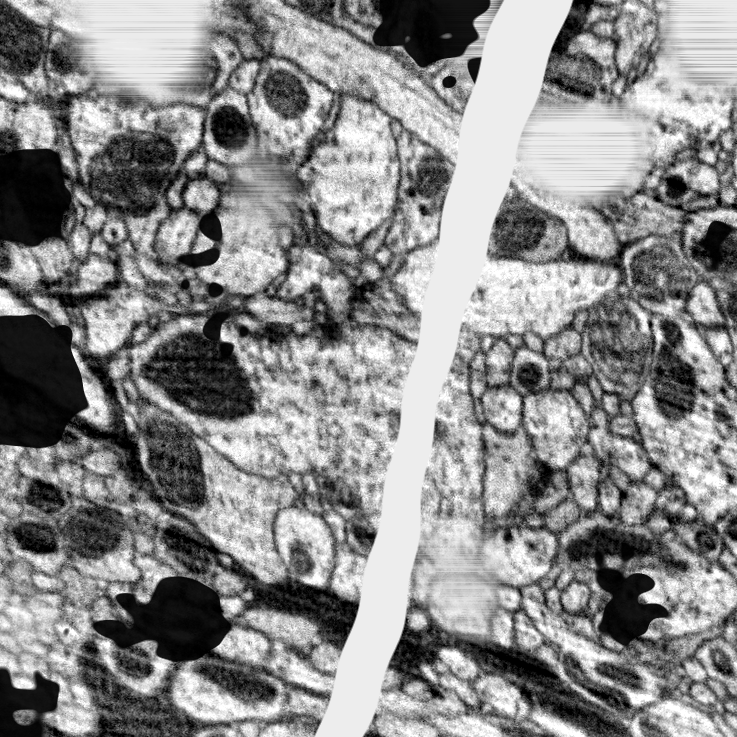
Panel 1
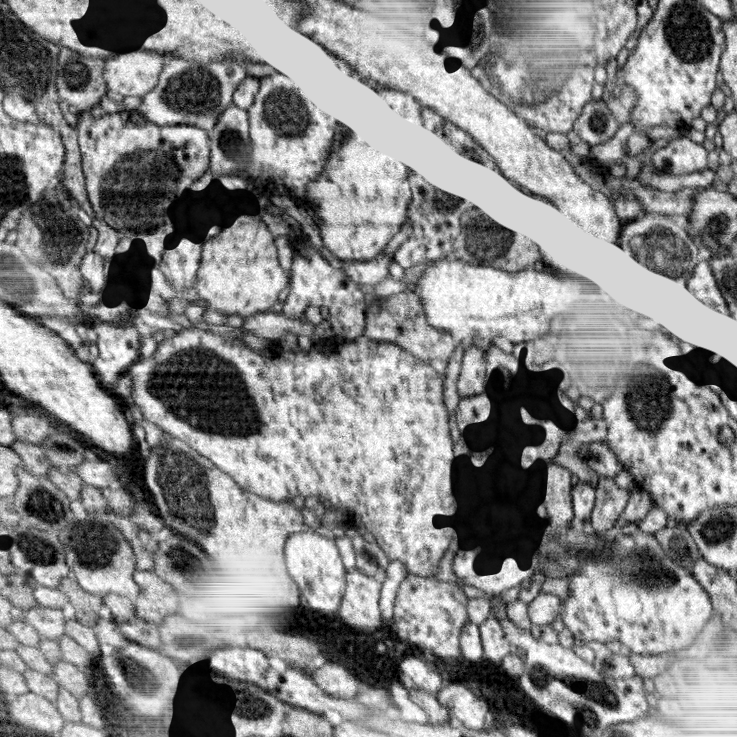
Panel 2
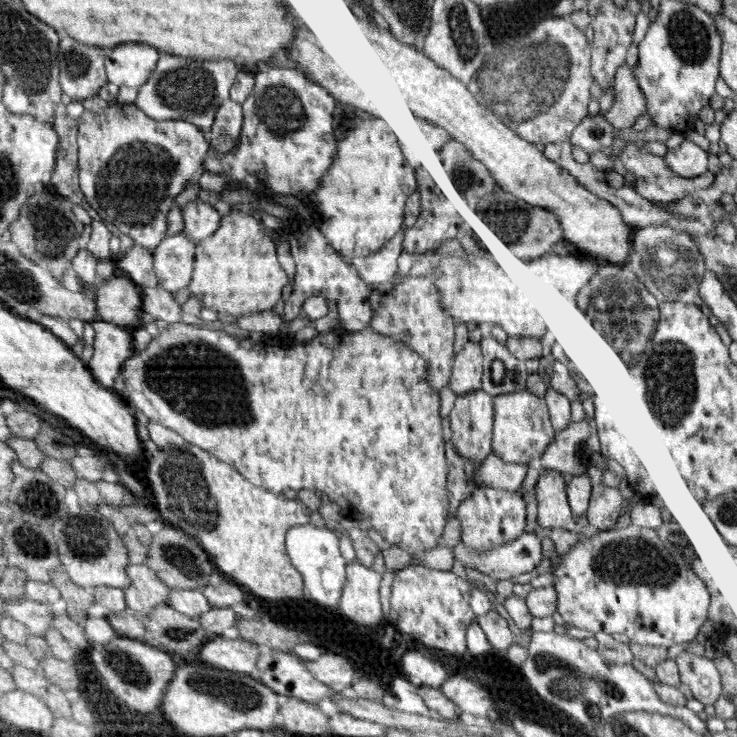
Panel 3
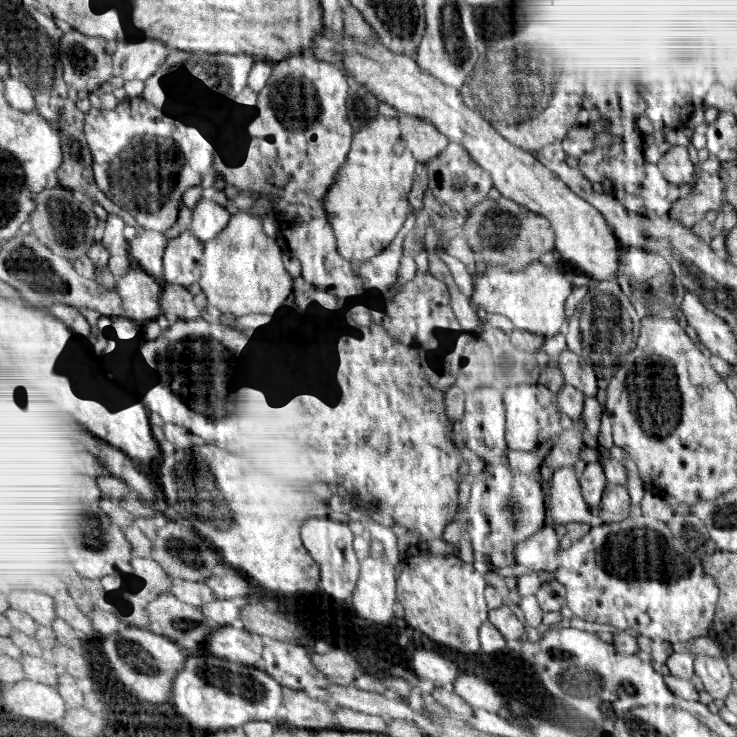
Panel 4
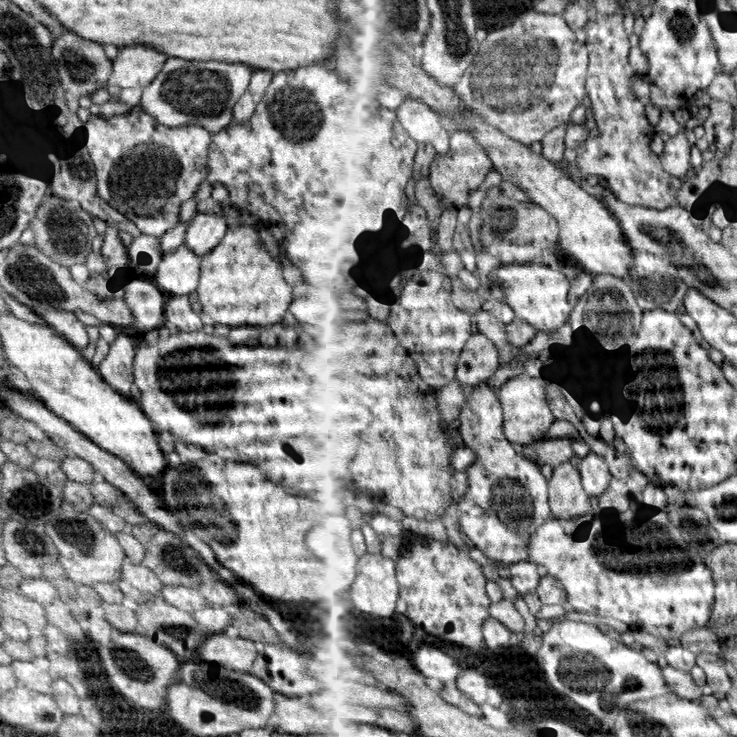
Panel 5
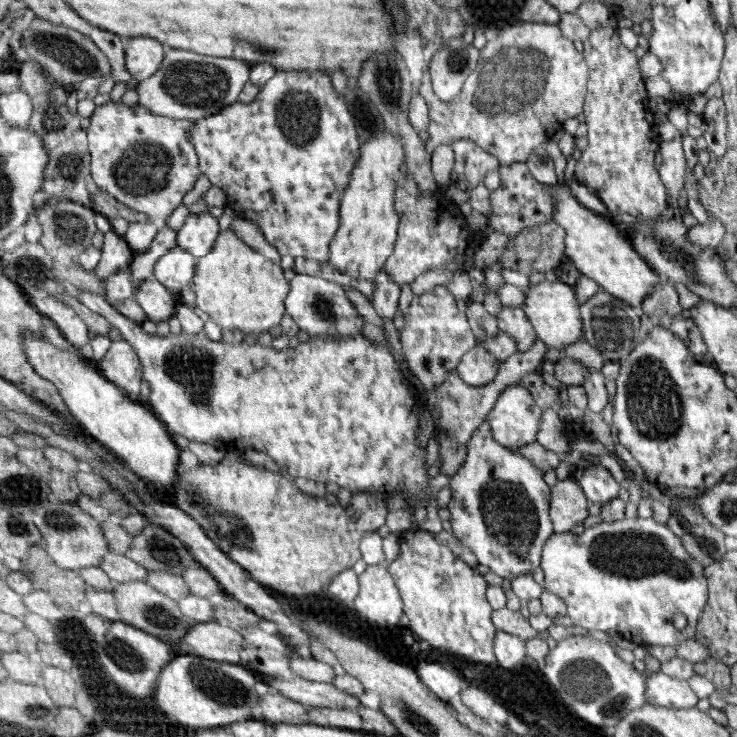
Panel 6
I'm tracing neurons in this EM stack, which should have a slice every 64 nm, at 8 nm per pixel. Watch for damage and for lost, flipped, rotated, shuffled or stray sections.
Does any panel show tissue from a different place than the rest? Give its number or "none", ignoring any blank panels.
none

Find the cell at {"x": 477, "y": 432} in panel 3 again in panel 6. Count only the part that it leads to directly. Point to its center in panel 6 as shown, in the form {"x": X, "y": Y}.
{"x": 501, "y": 508}

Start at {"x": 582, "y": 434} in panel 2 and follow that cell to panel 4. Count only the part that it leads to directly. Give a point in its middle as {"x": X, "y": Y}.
{"x": 567, "y": 453}

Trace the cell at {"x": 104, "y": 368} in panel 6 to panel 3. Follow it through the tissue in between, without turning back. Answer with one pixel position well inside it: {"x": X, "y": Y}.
{"x": 114, "y": 343}

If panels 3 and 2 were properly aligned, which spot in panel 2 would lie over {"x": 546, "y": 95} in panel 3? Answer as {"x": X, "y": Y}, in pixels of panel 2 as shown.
{"x": 550, "y": 83}

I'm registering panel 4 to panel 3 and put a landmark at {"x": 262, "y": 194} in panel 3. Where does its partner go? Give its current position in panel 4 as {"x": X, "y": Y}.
{"x": 272, "y": 187}

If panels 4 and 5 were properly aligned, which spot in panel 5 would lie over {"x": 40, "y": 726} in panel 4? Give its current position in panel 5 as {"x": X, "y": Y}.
{"x": 40, "y": 734}

